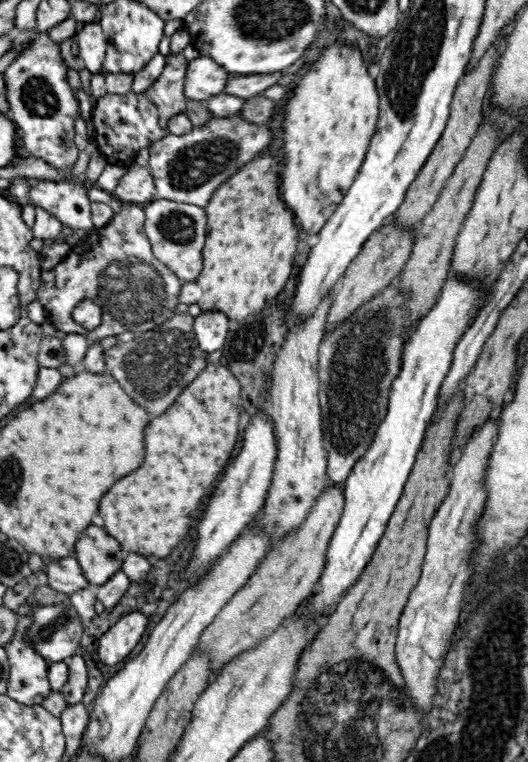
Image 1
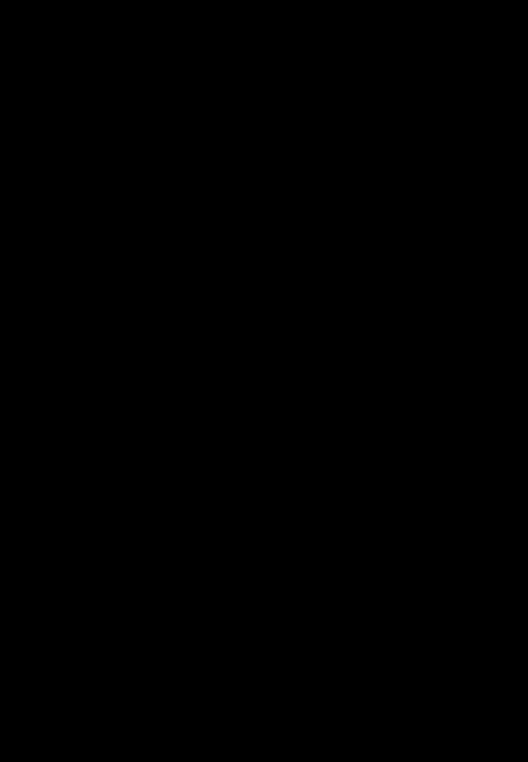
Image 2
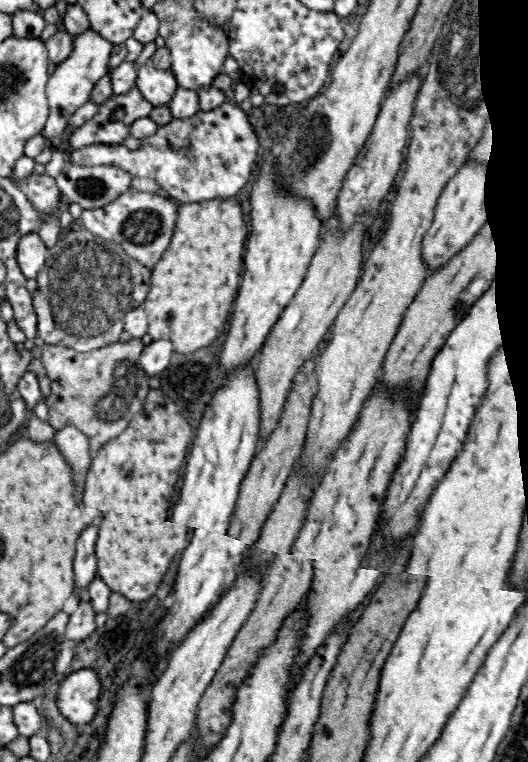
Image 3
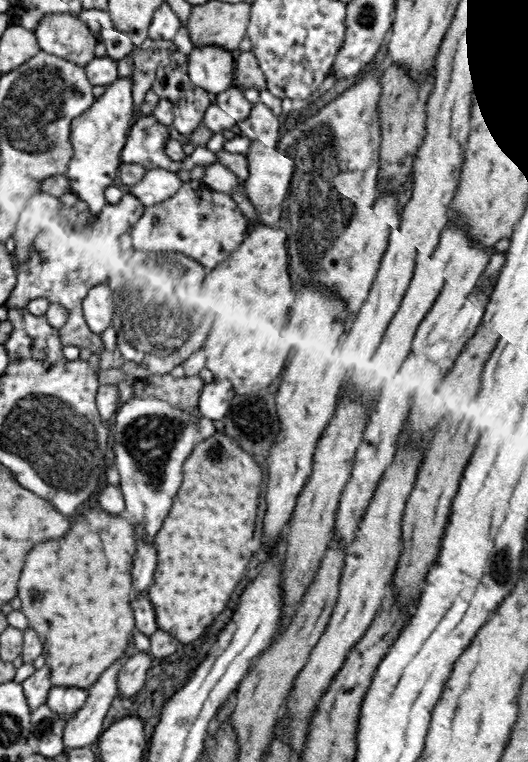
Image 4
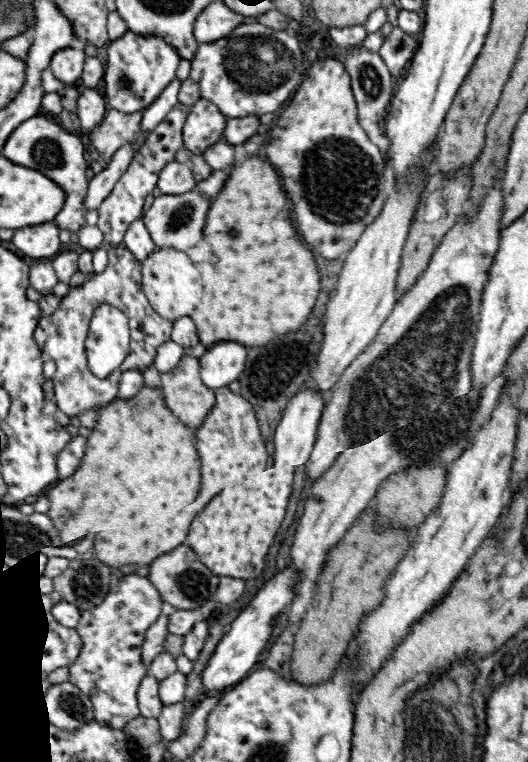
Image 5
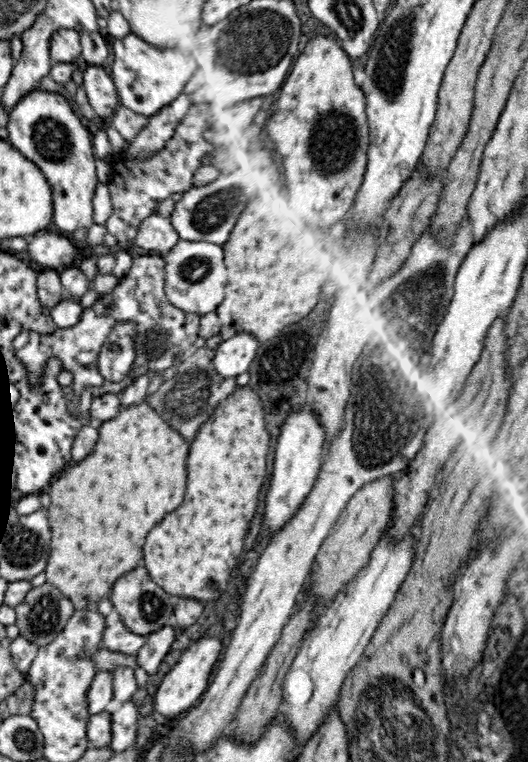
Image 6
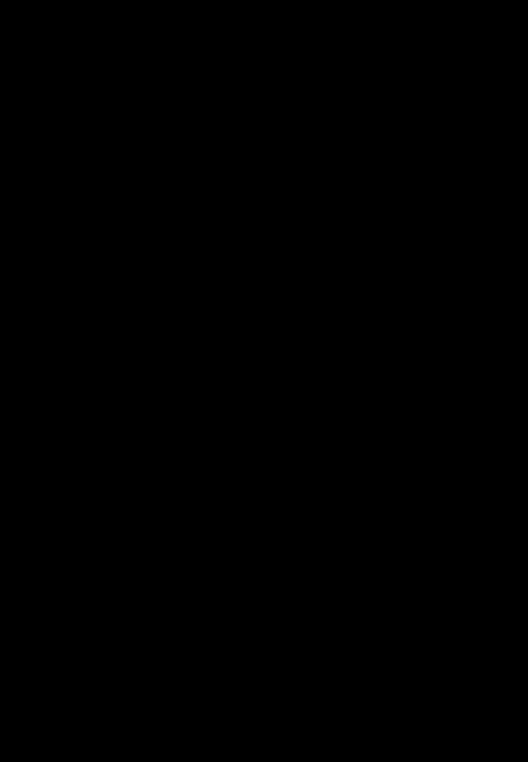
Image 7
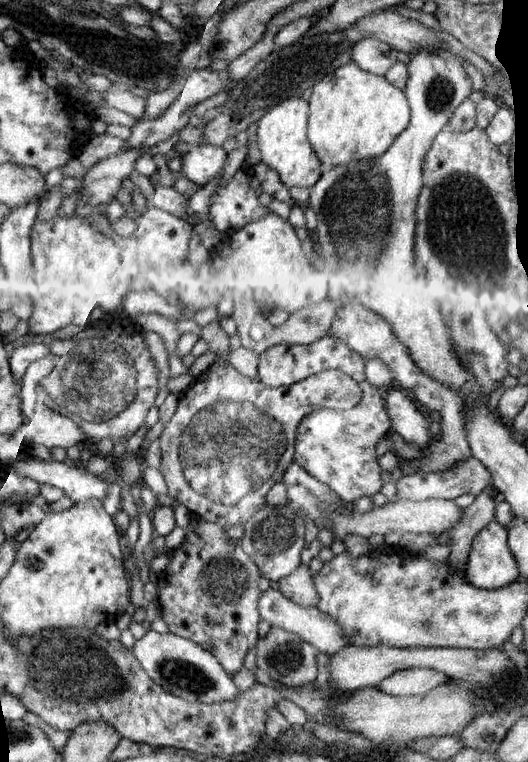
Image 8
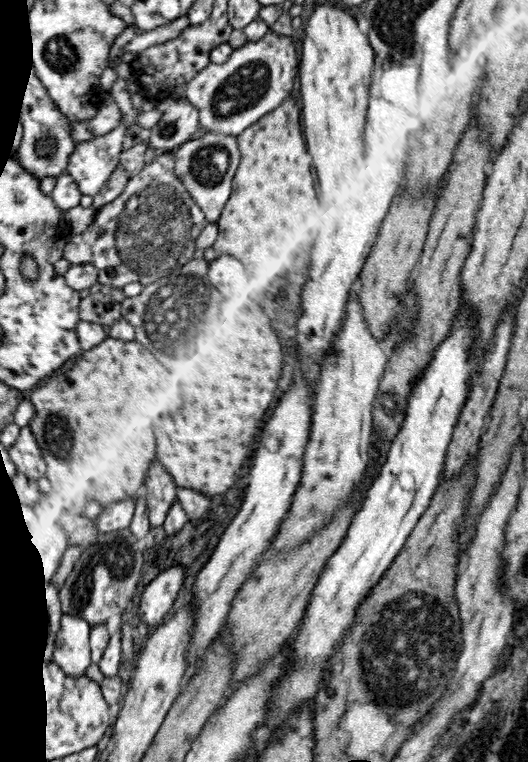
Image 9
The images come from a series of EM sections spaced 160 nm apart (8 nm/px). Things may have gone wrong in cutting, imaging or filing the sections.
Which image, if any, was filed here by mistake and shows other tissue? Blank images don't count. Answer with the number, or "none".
8

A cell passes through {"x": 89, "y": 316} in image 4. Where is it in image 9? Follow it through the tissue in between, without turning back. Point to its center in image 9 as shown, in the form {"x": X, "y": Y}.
{"x": 95, "y": 162}

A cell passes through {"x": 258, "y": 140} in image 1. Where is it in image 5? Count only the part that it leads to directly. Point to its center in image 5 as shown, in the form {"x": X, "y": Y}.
{"x": 178, "y": 222}

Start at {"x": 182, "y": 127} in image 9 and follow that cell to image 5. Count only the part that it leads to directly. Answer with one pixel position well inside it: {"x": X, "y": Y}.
{"x": 139, "y": 240}

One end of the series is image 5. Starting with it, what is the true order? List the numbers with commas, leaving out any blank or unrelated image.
5, 6, 1, 9, 3, 4

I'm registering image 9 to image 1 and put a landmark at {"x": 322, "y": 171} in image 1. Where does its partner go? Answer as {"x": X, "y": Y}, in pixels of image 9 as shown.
{"x": 330, "y": 108}

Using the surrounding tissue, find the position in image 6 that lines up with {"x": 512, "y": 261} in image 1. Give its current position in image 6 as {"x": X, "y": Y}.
{"x": 519, "y": 248}

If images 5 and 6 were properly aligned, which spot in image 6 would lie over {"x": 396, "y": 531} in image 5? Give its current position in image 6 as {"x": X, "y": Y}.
{"x": 360, "y": 528}

